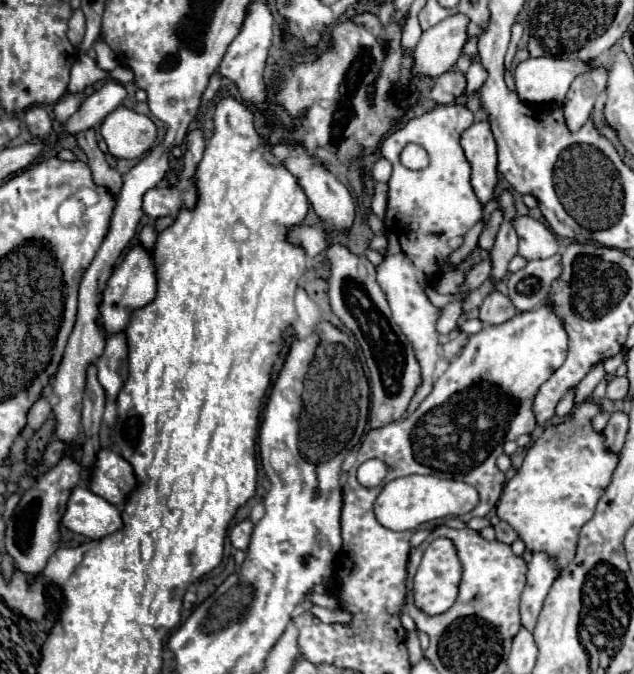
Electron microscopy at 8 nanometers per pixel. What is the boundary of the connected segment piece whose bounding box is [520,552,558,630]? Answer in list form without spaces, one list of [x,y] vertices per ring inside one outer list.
[[[536,552],[528,564],[528,582],[522,592],[520,600],[520,616],[522,626],[528,630],[534,630],[534,624],[538,620],[540,608],[544,604],[544,598],[552,586],[552,582],[558,576],[558,564],[550,554]]]

